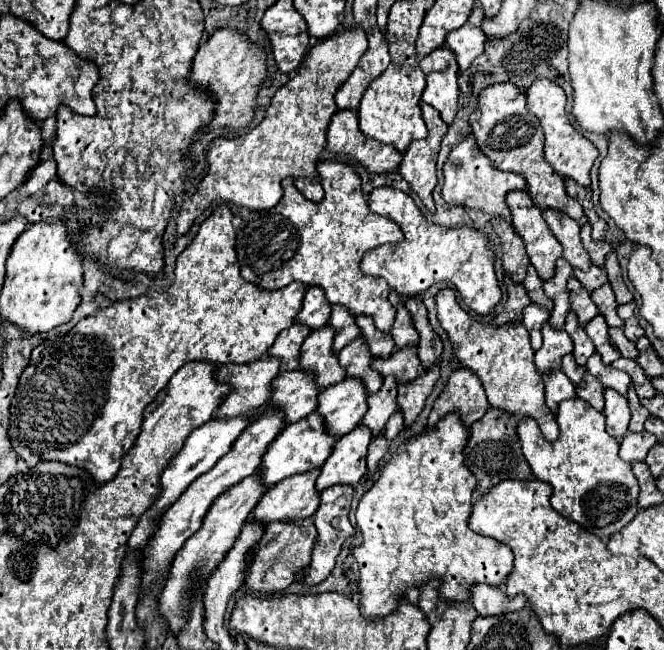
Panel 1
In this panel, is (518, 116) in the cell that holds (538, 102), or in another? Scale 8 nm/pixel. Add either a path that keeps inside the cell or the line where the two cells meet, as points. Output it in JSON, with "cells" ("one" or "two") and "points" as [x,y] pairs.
{"cells":"two","points":[[525,91],[528,110],[536,115],[543,130],[545,138],[543,147],[544,158],[565,179]]}

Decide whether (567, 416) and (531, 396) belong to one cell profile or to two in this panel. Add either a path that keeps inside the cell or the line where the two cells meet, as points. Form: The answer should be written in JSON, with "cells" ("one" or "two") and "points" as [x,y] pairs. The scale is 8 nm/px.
{"cells":"two","points":[[519,418],[534,418],[544,438],[554,442],[559,436],[555,415]]}

